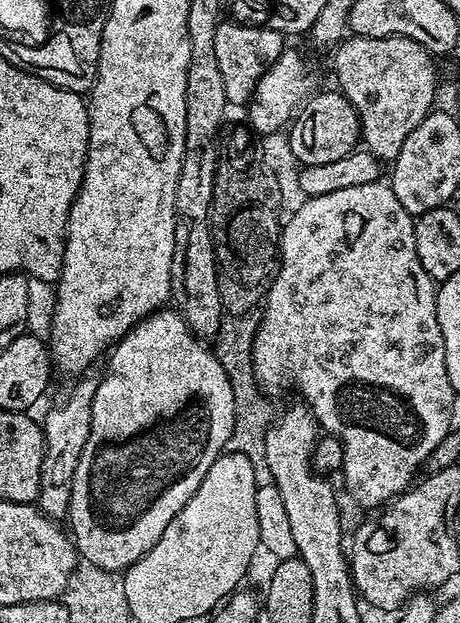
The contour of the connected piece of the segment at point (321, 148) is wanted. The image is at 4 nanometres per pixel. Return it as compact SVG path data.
M338 89L321 90L312 93L300 105L286 131L287 146L291 149L292 156L299 161L300 167L341 160L341 156L352 154L361 142L359 117L351 101Z

